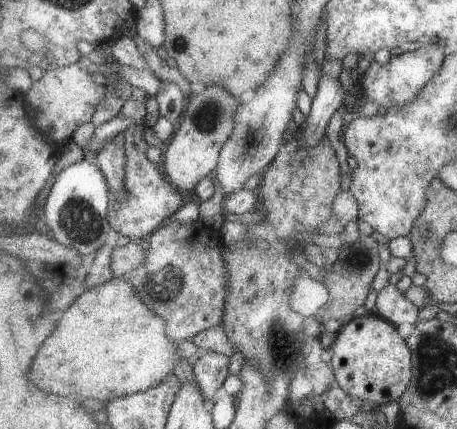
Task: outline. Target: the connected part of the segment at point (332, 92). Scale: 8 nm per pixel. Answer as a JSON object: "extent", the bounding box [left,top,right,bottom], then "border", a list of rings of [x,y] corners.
{"extent":[302,74,345,147],"border":[[[324,74],[319,80],[316,95],[307,122],[303,126],[304,136],[302,145],[314,147],[325,137],[325,128],[331,116],[337,112],[345,100],[345,88],[337,78],[331,74]]]}

